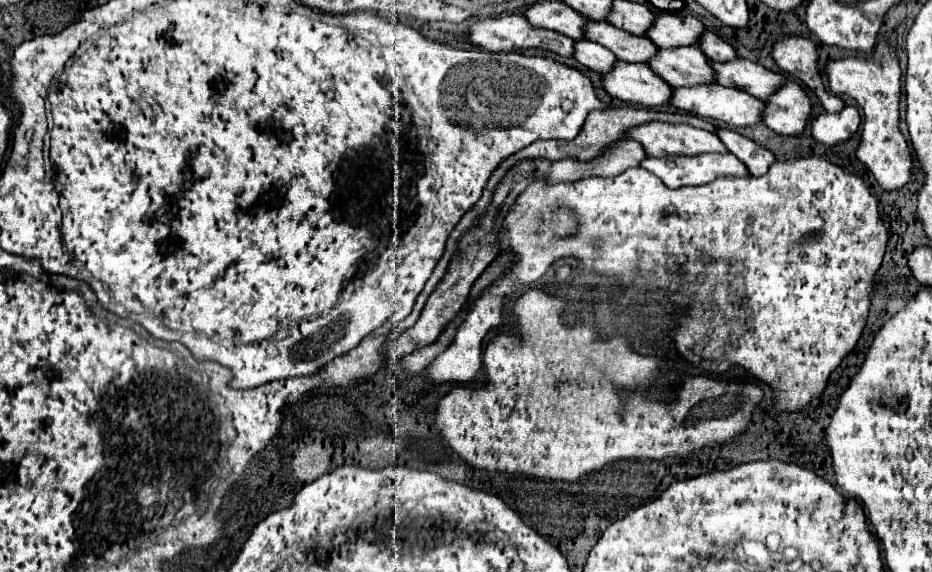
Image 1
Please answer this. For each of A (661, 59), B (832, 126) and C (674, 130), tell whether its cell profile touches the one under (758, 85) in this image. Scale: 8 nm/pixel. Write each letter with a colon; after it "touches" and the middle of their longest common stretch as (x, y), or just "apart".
A: touches (712, 70)
B: apart
C: apart

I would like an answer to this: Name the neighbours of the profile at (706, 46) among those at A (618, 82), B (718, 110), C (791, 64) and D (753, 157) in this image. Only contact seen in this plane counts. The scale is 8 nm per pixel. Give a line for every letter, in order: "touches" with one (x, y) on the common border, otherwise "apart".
A: apart
B: apart
C: apart
D: apart

